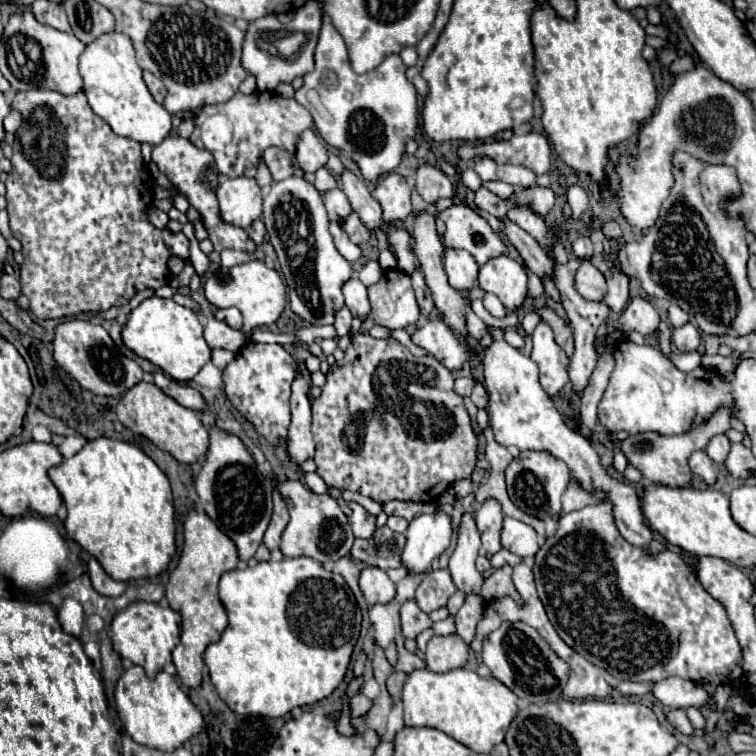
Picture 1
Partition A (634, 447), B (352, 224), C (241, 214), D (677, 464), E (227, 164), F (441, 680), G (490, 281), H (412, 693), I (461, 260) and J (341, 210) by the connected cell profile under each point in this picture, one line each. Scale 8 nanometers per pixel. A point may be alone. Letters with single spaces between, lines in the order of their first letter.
A D
B
C
E
F H
G
I
J

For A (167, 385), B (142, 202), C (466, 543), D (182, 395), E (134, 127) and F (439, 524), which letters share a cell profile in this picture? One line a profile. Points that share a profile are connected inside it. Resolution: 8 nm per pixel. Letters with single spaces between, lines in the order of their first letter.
A D
B
C
E
F

